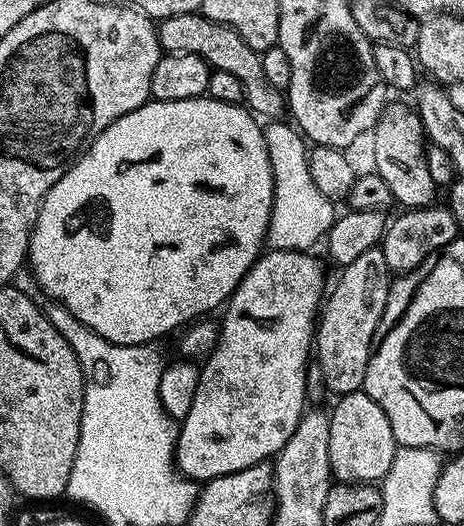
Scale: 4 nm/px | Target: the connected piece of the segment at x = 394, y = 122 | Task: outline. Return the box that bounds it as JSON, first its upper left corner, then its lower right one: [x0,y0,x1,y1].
[373,102,437,207]

